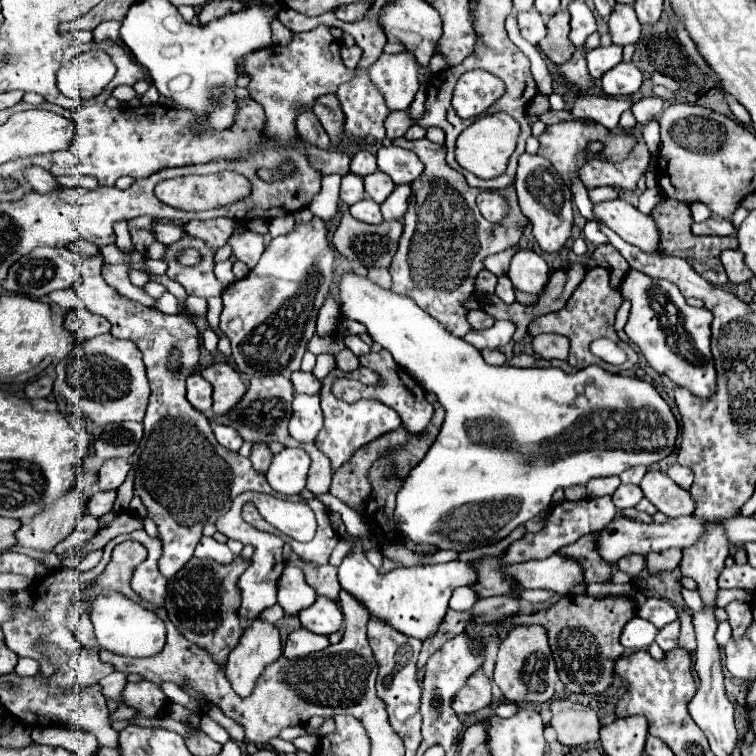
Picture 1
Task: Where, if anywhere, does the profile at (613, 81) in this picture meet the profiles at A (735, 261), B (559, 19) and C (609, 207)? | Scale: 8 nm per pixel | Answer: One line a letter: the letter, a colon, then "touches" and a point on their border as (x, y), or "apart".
A: apart
B: apart
C: apart

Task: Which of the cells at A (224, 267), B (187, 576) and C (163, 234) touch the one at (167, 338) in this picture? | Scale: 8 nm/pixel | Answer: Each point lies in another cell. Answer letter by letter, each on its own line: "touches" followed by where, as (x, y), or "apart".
A: apart
B: touches (180, 568)
C: apart

